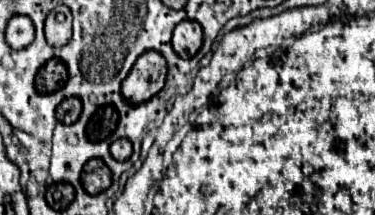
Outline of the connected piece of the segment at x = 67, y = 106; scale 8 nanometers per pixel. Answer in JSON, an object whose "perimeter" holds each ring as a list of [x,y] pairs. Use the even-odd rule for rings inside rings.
{"perimeter":[[[68,97],[56,107],[56,119],[64,125],[72,125],[82,113],[82,103],[78,97]]]}

